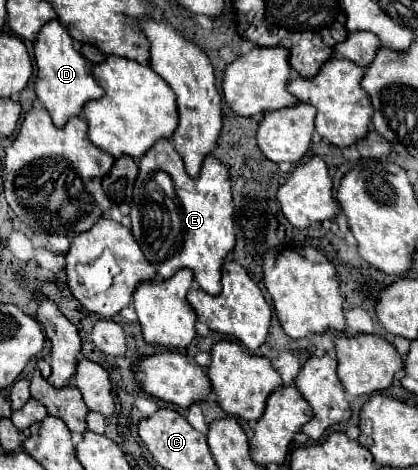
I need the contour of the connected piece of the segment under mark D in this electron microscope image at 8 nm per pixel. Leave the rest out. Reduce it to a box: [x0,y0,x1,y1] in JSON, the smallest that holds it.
[33,19,103,127]

